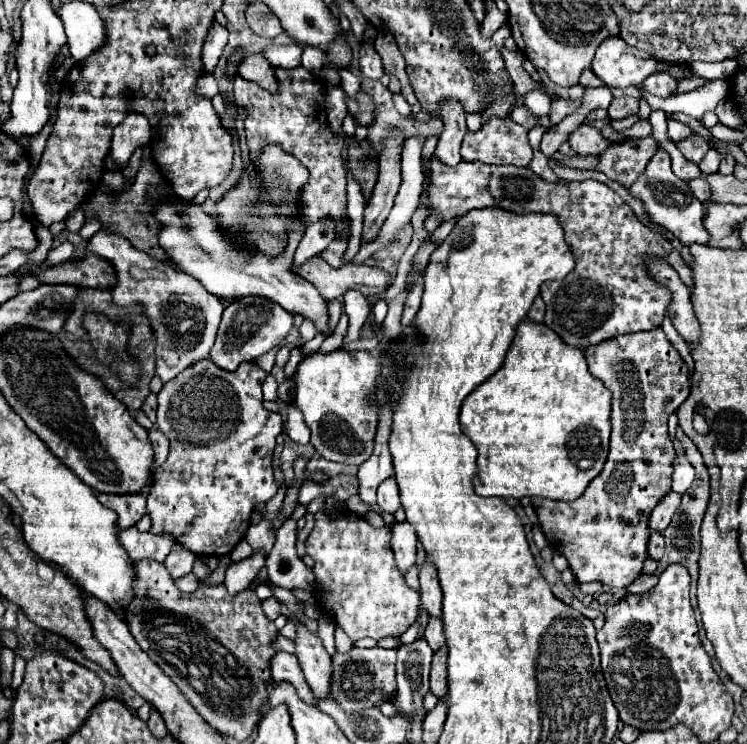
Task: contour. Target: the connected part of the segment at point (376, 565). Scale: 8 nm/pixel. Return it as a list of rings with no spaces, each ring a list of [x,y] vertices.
[[[323,509],[315,513],[315,527],[309,535],[309,557],[315,561],[315,589],[317,589],[317,603],[325,615],[329,615],[347,635],[351,641],[359,641],[363,637],[371,637],[375,641],[383,637],[399,637],[405,633],[417,619],[417,611],[421,607],[419,593],[409,589],[403,575],[399,573],[391,547],[391,527],[373,527],[361,515],[341,511],[337,519],[329,517]]]

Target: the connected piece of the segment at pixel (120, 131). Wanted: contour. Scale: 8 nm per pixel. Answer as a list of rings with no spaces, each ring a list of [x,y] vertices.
[[[129,113],[121,125],[115,127],[113,143],[111,143],[111,159],[115,163],[113,169],[121,171],[127,167],[133,151],[137,147],[147,147],[151,139],[151,127],[147,117],[139,113]]]

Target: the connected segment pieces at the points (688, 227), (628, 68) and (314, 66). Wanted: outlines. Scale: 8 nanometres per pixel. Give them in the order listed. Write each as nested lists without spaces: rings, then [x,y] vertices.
[[[659,149],[647,163],[645,171],[633,181],[633,185],[627,191],[645,205],[645,211],[655,225],[661,225],[667,231],[671,231],[675,237],[681,239],[683,245],[691,243],[705,245],[709,241],[709,233],[703,227],[703,203],[695,195],[691,195],[685,181],[675,177],[675,173],[671,171],[671,159],[667,151]]]
[[[609,37],[599,45],[591,63],[591,71],[607,87],[639,87],[651,73],[657,71],[667,71],[675,79],[685,79],[693,75],[687,65],[665,65],[653,57],[637,59],[625,43],[619,45],[617,37]]]
[[[304,47],[301,65],[309,71],[322,69],[325,52],[316,47]]]

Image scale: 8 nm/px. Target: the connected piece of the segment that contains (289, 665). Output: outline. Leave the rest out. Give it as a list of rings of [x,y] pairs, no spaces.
[[[277,653],[277,657],[273,657],[273,667],[271,667],[273,679],[275,681],[287,681],[291,685],[295,685],[295,691],[299,693],[299,697],[303,701],[307,701],[307,705],[314,706],[315,697],[311,691],[311,687],[307,685],[303,671],[299,669],[297,657],[289,655],[289,653]]]

